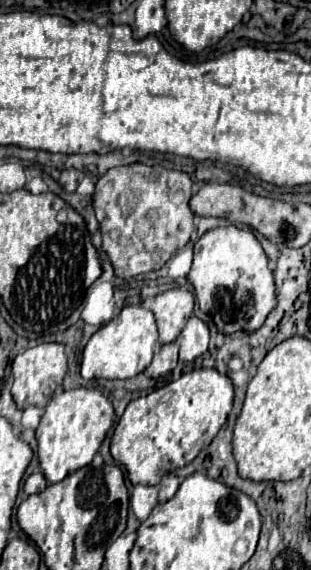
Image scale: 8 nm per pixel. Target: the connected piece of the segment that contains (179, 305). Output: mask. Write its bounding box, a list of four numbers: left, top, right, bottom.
[152,289,194,343]

